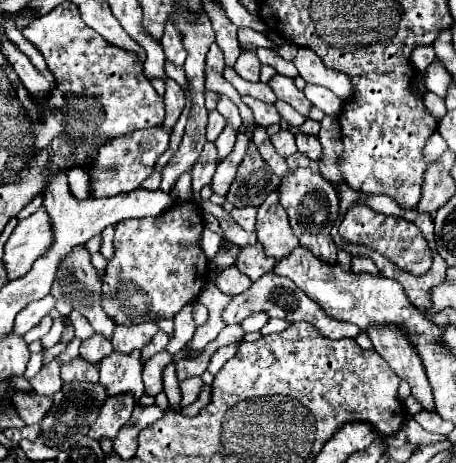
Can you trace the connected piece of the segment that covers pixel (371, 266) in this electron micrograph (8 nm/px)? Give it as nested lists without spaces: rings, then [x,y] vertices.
[[[355,257],[352,260],[352,270],[355,273],[371,273],[374,275],[379,274],[379,271],[375,265],[375,263],[369,257]]]

